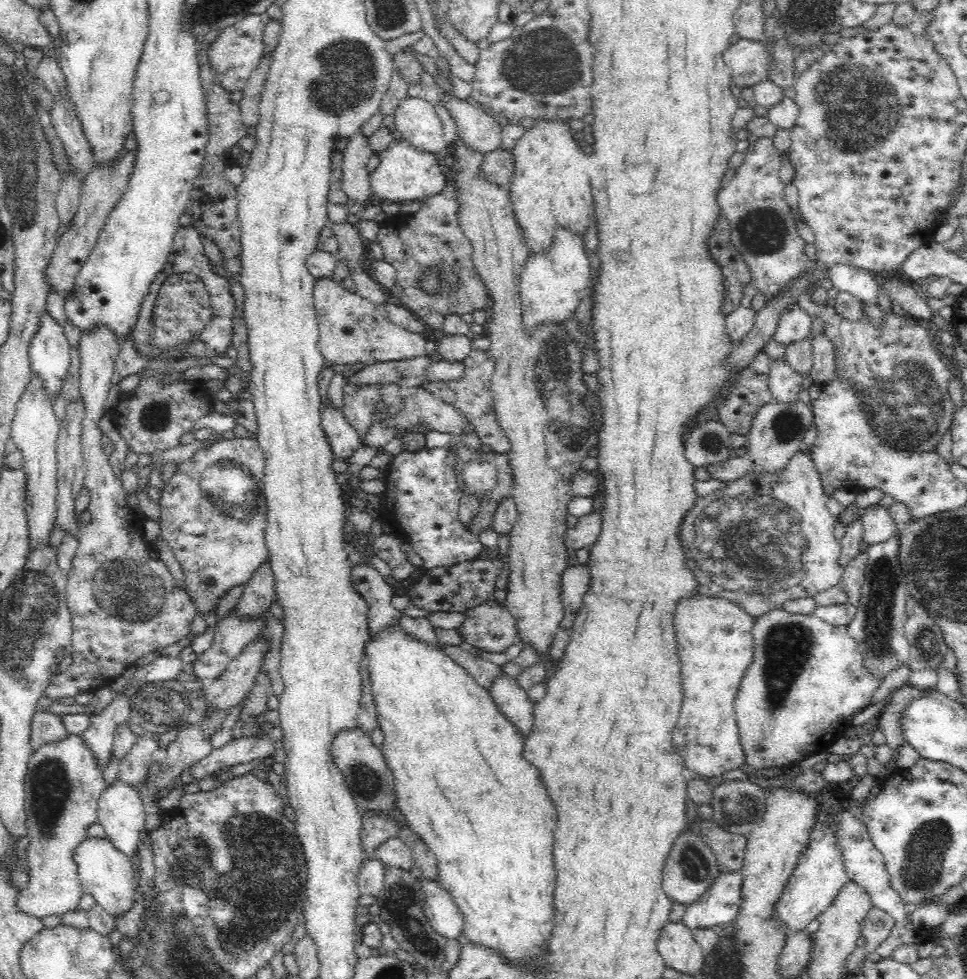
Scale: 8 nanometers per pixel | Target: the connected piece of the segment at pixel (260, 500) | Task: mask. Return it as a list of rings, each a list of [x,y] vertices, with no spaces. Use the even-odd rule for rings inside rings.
[[[250,433],[247,438],[221,438],[207,446],[202,445],[191,459],[177,465],[167,486],[160,489],[162,497],[159,526],[163,539],[181,564],[186,577],[187,594],[197,610],[204,615],[217,605],[226,590],[247,582],[254,570],[269,559],[265,543],[266,505],[261,491],[264,473],[264,453],[257,435]]]

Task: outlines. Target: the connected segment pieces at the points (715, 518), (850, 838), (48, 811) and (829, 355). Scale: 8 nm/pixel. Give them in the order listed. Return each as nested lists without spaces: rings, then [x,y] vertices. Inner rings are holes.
[[[808,447],[799,448],[789,460],[787,467],[783,471],[776,473],[764,473],[763,475],[746,475],[735,481],[728,481],[728,486],[720,491],[715,491],[710,496],[700,497],[696,504],[687,512],[683,523],[679,528],[679,538],[684,547],[685,564],[696,574],[698,578],[698,592],[703,597],[722,597],[732,601],[746,611],[751,617],[759,617],[772,609],[780,609],[786,600],[799,598],[814,598],[820,591],[828,590],[838,585],[844,572],[841,566],[841,544],[832,533],[837,518],[830,515],[826,508],[828,497],[824,496],[824,487],[812,460],[812,451],[808,452]]]
[[[851,812],[845,813],[835,836],[836,845],[840,848],[840,853],[842,853],[844,869],[846,869],[846,876],[849,881],[861,886],[871,896],[872,905],[884,910],[895,920],[890,936],[882,944],[878,945],[875,953],[880,957],[889,957],[898,946],[912,944],[912,942],[916,943],[916,928],[906,919],[907,906],[904,905],[900,895],[892,889],[892,883],[890,883],[889,875],[885,870],[885,860],[875,847],[872,835],[868,833],[868,828],[864,825],[864,822],[857,819]]]
[[[66,732],[64,738],[44,744],[30,756],[28,771],[25,774],[26,792],[26,827],[28,827],[29,846],[27,848],[27,864],[30,866],[29,882],[25,890],[17,894],[17,908],[26,915],[37,919],[44,916],[60,916],[68,910],[79,907],[82,887],[76,872],[76,863],[72,852],[76,846],[87,838],[87,827],[97,822],[99,799],[107,788],[103,776],[103,768],[96,761],[90,747],[84,743],[81,735]]]
[[[824,335],[816,336],[812,340],[812,368],[810,376],[814,388],[820,383],[831,383],[834,375],[835,353],[831,341]]]

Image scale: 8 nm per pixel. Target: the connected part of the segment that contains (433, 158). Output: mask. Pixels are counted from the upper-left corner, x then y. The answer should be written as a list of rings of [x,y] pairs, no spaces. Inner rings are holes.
[[[394,142],[388,150],[380,152],[380,166],[370,173],[371,192],[377,203],[404,203],[406,200],[422,202],[441,193],[447,185],[441,157],[426,151],[414,150],[408,142]]]

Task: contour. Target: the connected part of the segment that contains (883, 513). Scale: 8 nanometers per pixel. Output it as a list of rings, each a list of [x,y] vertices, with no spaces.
[[[878,504],[866,507],[861,516],[862,542],[867,546],[880,544],[896,533],[896,524],[885,507]]]

